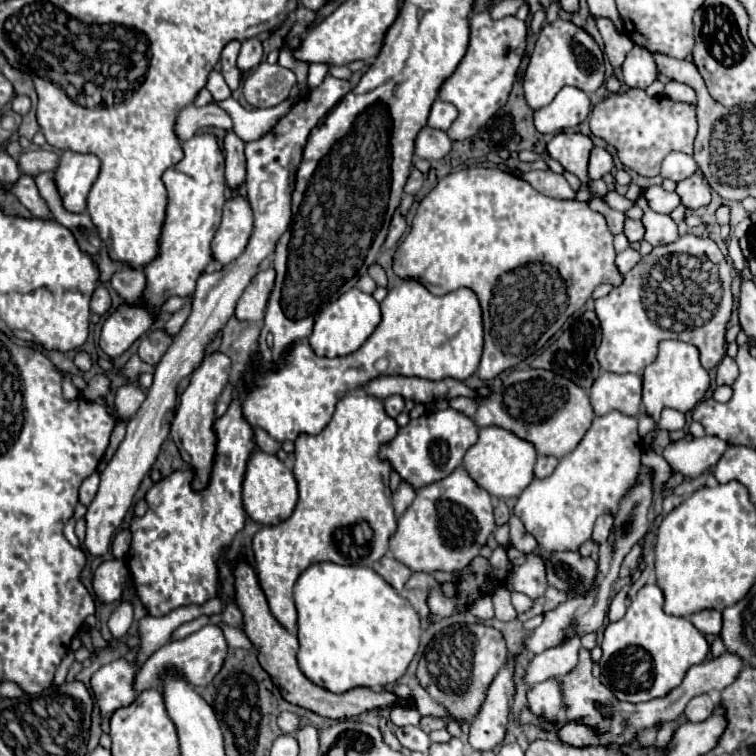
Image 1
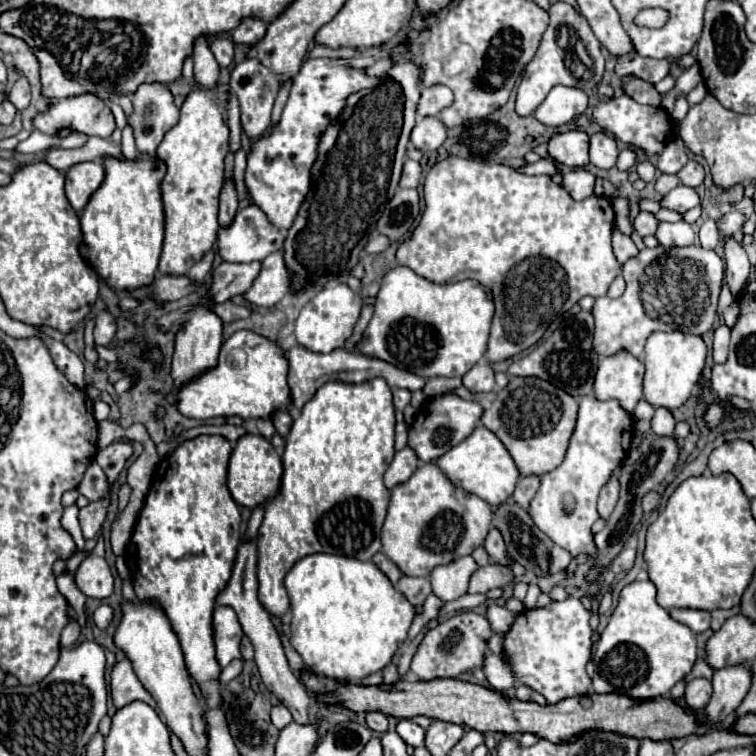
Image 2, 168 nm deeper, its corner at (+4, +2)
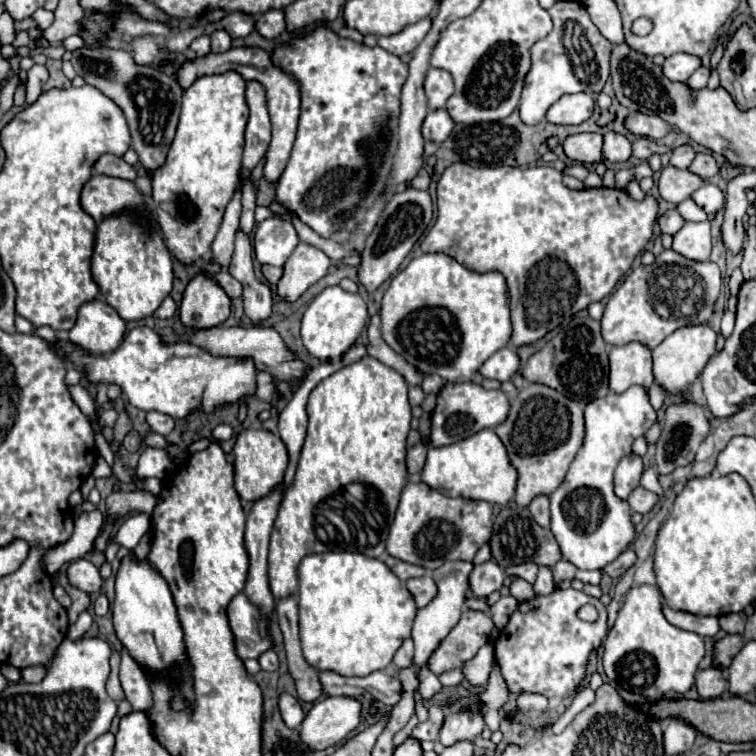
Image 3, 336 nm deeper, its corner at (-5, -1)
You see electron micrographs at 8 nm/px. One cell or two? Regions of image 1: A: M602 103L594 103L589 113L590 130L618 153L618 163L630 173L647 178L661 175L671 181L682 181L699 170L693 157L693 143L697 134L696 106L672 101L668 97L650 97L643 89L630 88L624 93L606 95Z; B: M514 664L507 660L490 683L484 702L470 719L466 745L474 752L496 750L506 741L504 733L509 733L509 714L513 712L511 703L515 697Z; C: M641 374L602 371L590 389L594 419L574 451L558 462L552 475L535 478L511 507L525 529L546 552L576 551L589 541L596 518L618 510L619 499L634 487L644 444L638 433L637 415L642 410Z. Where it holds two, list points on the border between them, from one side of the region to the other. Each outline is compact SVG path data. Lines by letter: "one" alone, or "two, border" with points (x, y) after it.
A: two, border (692, 154), (672, 151), (661, 163), (660, 173)
B: one
C: two, border (595, 415), (604, 414), (614, 409), (619, 410), (623, 414), (636, 416)

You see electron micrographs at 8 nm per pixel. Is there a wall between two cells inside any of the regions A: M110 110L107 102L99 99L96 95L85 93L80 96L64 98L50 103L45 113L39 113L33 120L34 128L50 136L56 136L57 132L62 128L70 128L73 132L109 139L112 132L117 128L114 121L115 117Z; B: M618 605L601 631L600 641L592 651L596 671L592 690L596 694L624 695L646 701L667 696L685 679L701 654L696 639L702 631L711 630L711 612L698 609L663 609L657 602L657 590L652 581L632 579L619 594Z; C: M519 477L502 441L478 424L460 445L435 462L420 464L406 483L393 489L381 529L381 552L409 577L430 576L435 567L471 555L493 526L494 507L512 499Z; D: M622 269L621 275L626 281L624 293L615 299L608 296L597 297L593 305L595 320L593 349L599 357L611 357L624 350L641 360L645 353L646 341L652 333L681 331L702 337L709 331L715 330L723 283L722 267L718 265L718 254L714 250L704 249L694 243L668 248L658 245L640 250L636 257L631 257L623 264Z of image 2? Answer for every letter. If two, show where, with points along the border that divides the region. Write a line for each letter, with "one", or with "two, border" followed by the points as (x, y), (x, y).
A: one
B: two, border (668, 610), (667, 612), (673, 618), (685, 624), (698, 636)
C: two, border (435, 462), (437, 467), (452, 483), (483, 498), (493, 507)
D: one

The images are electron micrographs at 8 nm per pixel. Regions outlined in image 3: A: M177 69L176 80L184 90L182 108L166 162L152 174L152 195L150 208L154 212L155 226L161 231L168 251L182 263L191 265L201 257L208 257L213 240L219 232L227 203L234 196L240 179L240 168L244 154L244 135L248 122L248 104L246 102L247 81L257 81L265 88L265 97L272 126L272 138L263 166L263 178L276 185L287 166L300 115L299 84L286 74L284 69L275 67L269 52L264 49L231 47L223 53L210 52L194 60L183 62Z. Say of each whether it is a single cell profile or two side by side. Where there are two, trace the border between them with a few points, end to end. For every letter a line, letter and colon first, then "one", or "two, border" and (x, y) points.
A: two, border (246, 81), (234, 69), (227, 69), (220, 73), (202, 75), (184, 91)

